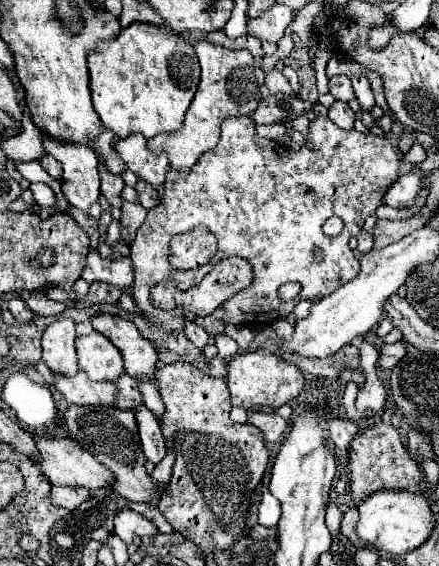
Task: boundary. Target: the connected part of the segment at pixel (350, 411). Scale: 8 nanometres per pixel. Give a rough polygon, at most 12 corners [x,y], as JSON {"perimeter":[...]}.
{"perimeter":[[346,384],[342,405],[349,418],[356,418],[355,401],[360,388]]}

